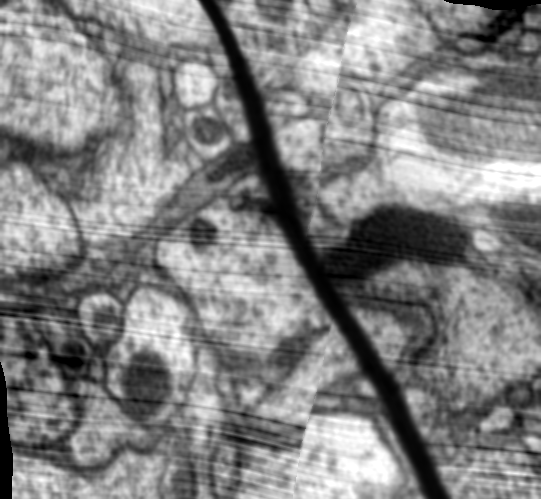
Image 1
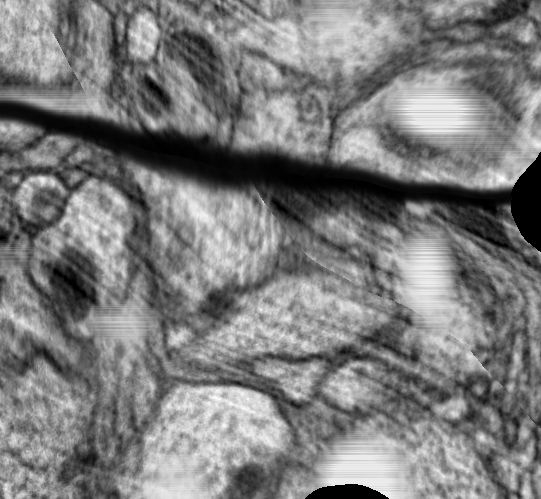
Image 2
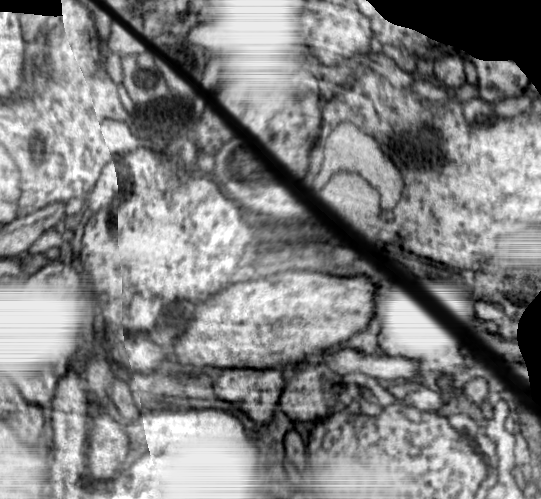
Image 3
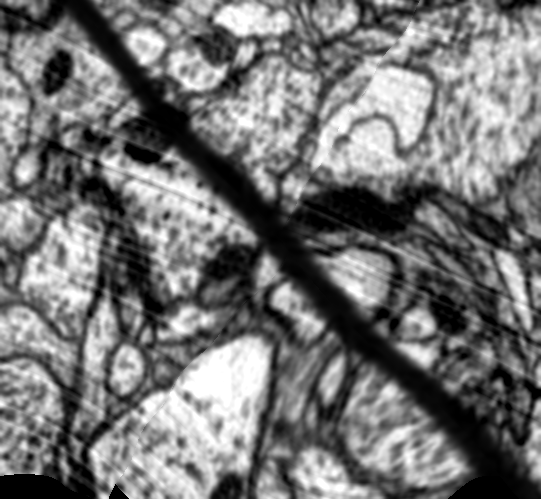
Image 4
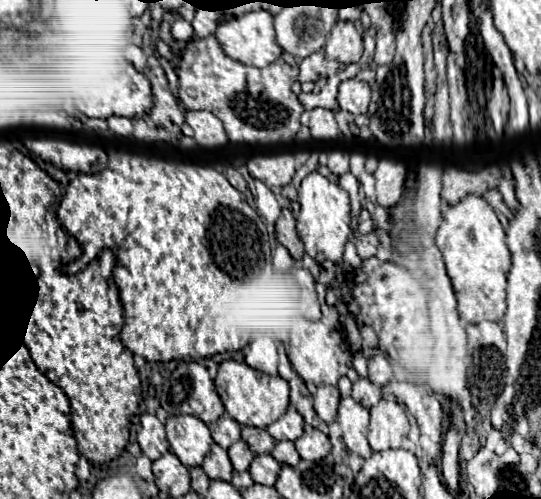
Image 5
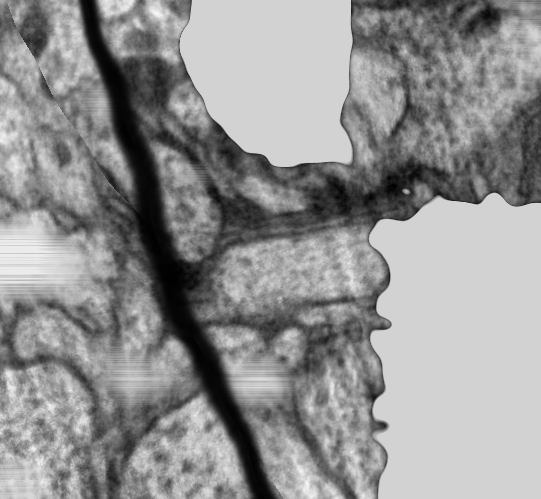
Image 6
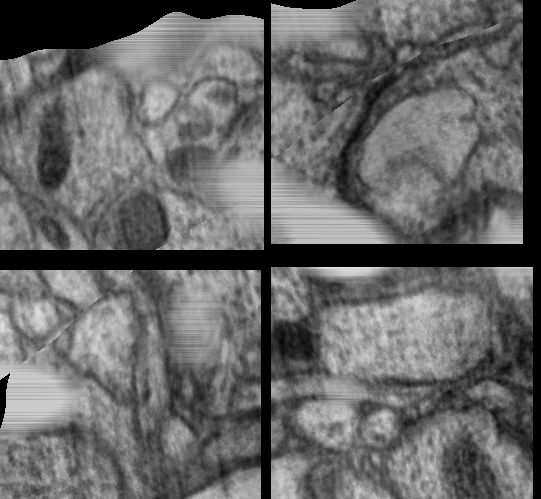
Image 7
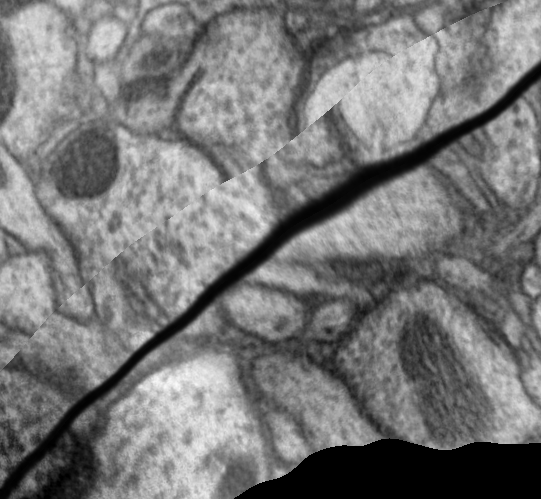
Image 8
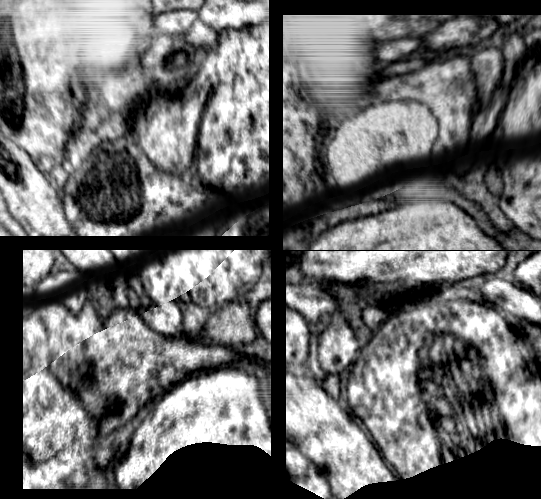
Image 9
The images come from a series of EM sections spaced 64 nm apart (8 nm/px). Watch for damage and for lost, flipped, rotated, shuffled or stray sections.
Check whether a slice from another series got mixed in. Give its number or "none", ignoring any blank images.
5

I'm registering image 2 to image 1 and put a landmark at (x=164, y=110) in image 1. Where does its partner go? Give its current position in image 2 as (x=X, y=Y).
(x=114, y=56)

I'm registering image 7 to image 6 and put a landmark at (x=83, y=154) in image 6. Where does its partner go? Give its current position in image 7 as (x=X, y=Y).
(x=79, y=238)

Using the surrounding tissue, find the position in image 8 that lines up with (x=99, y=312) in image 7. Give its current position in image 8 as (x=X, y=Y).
(x=19, y=267)

